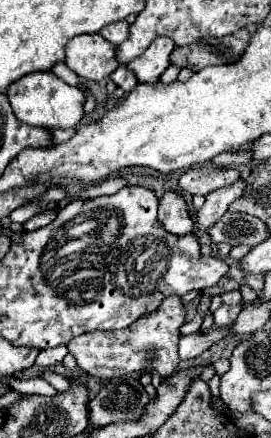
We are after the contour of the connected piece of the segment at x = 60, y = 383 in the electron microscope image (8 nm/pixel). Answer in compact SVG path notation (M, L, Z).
M44 372L40 374L42 378L48 381L59 392L66 392L69 390L69 381L61 375L52 372Z

